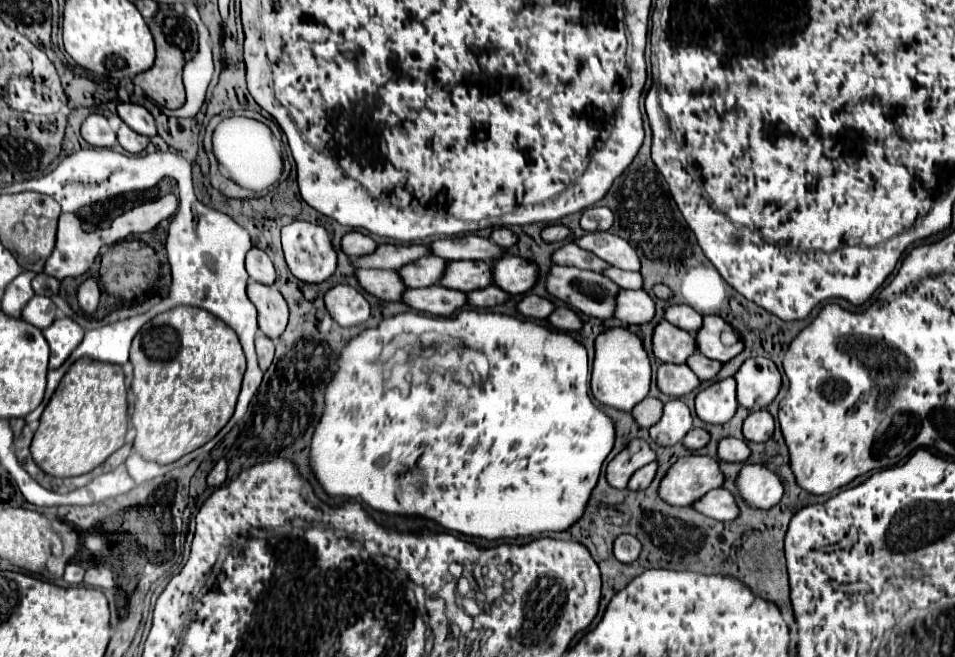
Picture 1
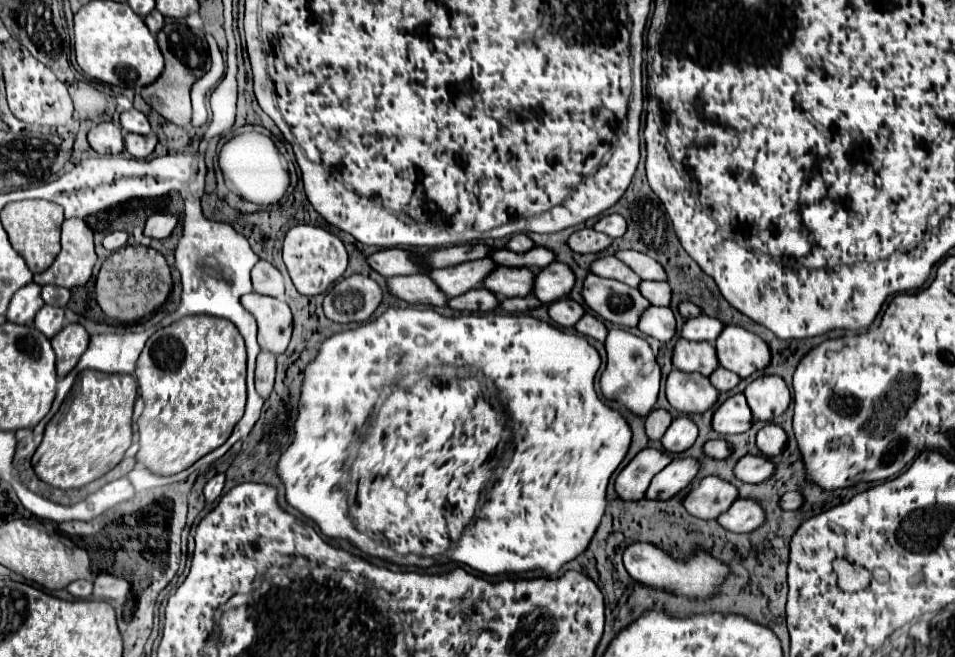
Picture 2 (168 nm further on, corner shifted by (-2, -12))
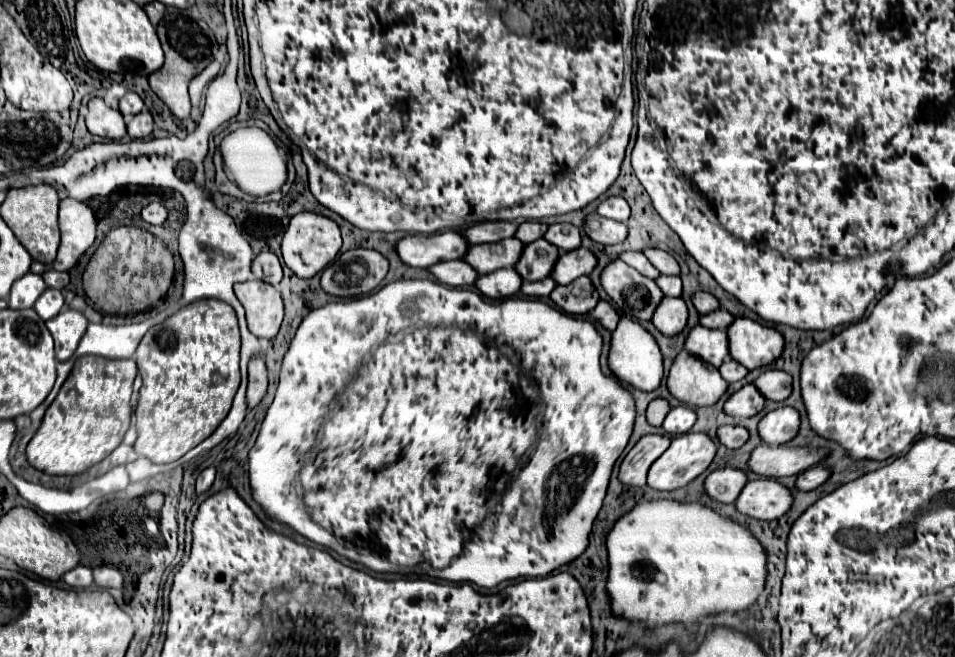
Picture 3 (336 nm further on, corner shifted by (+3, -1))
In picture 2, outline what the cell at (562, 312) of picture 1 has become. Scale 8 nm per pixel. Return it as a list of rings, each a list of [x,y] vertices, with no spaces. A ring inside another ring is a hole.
[[[584,315],[576,325],[574,329],[580,333],[580,335],[586,335],[586,337],[592,337],[596,341],[604,341],[606,339],[606,327],[592,315]]]

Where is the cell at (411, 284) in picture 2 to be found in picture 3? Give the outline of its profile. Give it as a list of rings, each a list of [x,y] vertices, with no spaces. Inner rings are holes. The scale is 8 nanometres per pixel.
[[[451,260],[451,262],[439,262],[435,266],[429,268],[435,278],[443,284],[449,286],[473,286],[479,278],[479,272],[473,270],[473,266],[469,266],[463,260]]]

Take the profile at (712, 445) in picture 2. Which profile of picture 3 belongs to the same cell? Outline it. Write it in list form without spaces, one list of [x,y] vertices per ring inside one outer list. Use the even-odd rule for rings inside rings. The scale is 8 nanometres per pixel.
[[[721,426],[717,436],[719,436],[719,442],[731,450],[741,448],[749,440],[749,432],[743,426]]]

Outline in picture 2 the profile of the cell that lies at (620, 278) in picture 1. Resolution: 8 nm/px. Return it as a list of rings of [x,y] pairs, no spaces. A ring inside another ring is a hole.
[[[642,281],[638,285],[638,291],[654,305],[668,305],[670,303],[670,287],[668,283],[658,281]]]

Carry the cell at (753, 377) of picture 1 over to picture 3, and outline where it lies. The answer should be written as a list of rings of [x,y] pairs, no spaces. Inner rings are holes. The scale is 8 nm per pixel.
[[[765,370],[755,384],[767,400],[775,402],[783,402],[793,390],[793,378],[783,370]]]

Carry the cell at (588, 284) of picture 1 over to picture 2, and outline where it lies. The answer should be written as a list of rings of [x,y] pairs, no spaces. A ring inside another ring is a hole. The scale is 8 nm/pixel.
[[[592,273],[584,279],[582,299],[584,305],[600,319],[626,329],[636,327],[640,313],[650,305],[638,293],[638,289],[632,289],[614,279],[602,279]]]

